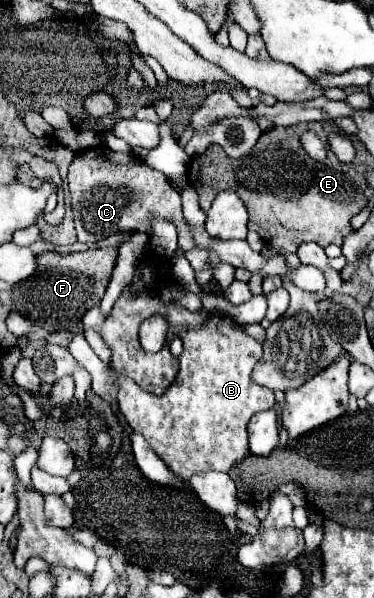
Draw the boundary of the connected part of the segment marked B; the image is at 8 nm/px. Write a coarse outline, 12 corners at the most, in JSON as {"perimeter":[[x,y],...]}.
{"perimeter":[[227,314],[181,330],[175,382],[119,410],[189,480],[249,456],[275,406],[263,346]]}

